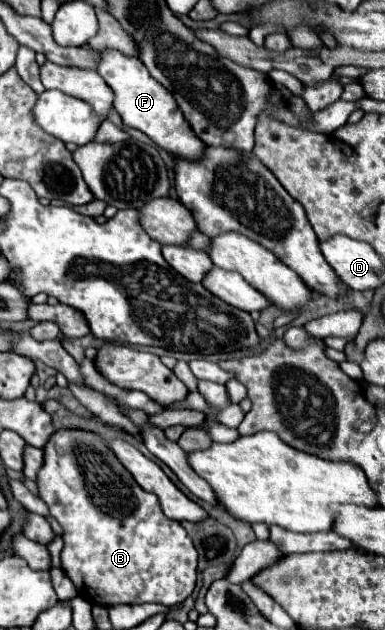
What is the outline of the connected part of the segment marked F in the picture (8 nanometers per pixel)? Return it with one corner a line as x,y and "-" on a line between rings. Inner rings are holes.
103,49
99,55
97,73
113,89
113,93
115,93
113,107
117,109
117,113
121,115
121,119
127,127
143,131
151,141
155,141
159,147
163,147
171,155
179,155
185,159
201,157
205,143
197,141
197,135
189,129
189,123
185,121
183,113
179,111
173,95
159,81
155,81
149,75
145,65
137,57
125,55
117,49

